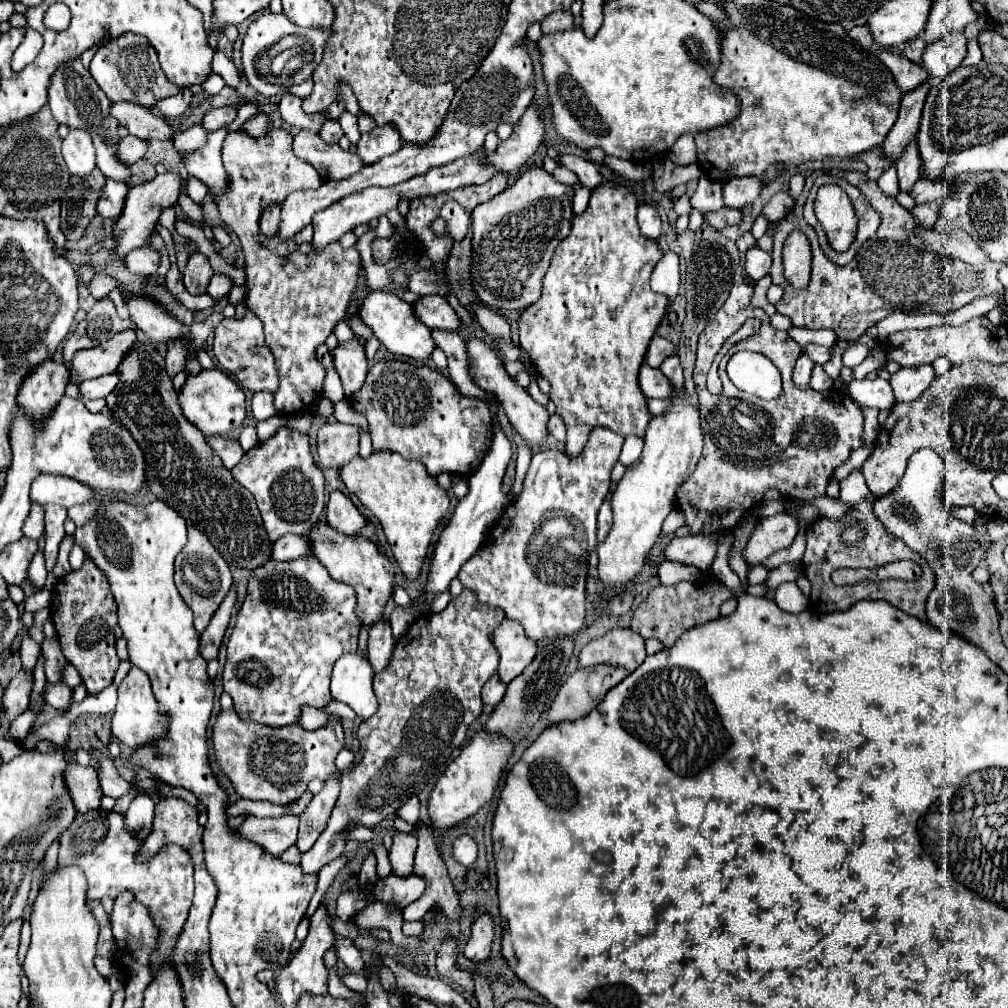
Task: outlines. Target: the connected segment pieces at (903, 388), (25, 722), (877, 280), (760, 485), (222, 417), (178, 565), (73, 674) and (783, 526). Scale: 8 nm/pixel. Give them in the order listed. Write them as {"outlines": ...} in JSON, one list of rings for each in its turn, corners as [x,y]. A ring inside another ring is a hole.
{"outlines":[[[[917,365],[917,367],[901,367],[895,375],[891,375],[891,387],[895,393],[895,401],[911,403],[917,399],[937,377],[933,365]]],[[[27,709],[23,715],[19,715],[13,723],[11,723],[11,729],[9,729],[9,737],[15,741],[15,743],[21,743],[25,741],[31,725],[35,721],[35,709]]],[[[855,173],[855,185],[861,189],[861,193],[867,195],[869,203],[879,211],[881,215],[881,227],[877,229],[877,233],[869,239],[869,243],[863,245],[863,273],[859,269],[859,261],[853,259],[849,265],[845,267],[837,267],[837,265],[829,265],[829,261],[825,259],[825,265],[817,265],[817,257],[815,257],[815,235],[813,229],[807,225],[807,221],[803,219],[803,205],[805,205],[805,193],[803,197],[797,201],[795,209],[783,217],[781,221],[777,221],[775,225],[775,237],[773,237],[773,265],[771,265],[771,279],[773,283],[781,285],[785,295],[783,299],[775,305],[779,313],[787,315],[791,319],[793,325],[797,327],[809,327],[809,329],[831,329],[837,333],[837,339],[841,341],[855,341],[859,339],[869,327],[873,327],[875,323],[879,323],[881,319],[885,319],[887,315],[895,313],[895,311],[903,311],[903,313],[949,313],[955,309],[965,307],[967,303],[971,303],[975,297],[983,297],[989,293],[995,293],[1001,289],[1001,283],[997,279],[997,273],[1001,269],[1001,263],[991,261],[987,257],[987,253],[979,247],[979,243],[975,243],[963,229],[953,229],[953,231],[945,231],[945,233],[937,233],[935,229],[919,229],[913,219],[911,213],[901,207],[895,199],[887,197],[875,181],[869,181],[867,177]],[[801,229],[807,237],[812,251],[812,271],[811,279],[805,289],[793,289],[789,285],[789,281],[785,281],[785,273],[783,273],[783,265],[781,265],[781,245],[785,241],[785,237],[795,231]]],[[[733,285],[715,319],[703,329],[697,349],[695,383],[701,405],[705,447],[693,475],[677,489],[677,503],[685,511],[687,525],[693,535],[701,533],[701,527],[705,531],[735,527],[741,515],[763,499],[765,489],[779,489],[785,495],[783,499],[789,501],[809,501],[823,495],[835,467],[841,465],[853,449],[861,447],[861,407],[845,391],[831,389],[819,393],[815,389],[797,389],[797,385],[793,385],[793,365],[801,349],[785,331],[771,327],[769,315],[763,309],[749,307],[751,295],[753,287]],[[749,317],[761,319],[761,329],[757,335],[747,337],[747,349],[771,359],[783,377],[783,393],[771,401],[743,393],[729,381],[727,375],[721,375],[721,395],[711,395],[707,391],[707,383],[703,381],[723,341],[743,323],[743,319]]],[[[203,369],[201,373],[197,373],[197,377],[187,377],[177,393],[177,401],[181,405],[181,411],[185,413],[185,419],[191,425],[197,425],[197,429],[205,437],[225,435],[231,429],[237,429],[245,419],[245,393],[221,369]]],[[[195,525],[188,528],[187,545],[181,551],[181,555],[183,555],[181,559],[179,557],[175,559],[175,585],[177,585],[183,601],[195,615],[197,633],[201,633],[207,627],[213,613],[217,611],[217,607],[221,605],[221,601],[225,599],[225,595],[229,593],[229,587],[233,583],[231,569],[225,563],[225,559],[219,555],[219,551],[211,545],[207,535],[199,531]],[[211,589],[215,589],[215,591],[211,591]]],[[[65,665],[65,667],[61,669],[61,681],[63,681],[67,687],[75,689],[75,687],[81,683],[81,677],[79,677],[77,669],[73,669],[73,665]]],[[[789,513],[763,517],[757,521],[743,549],[743,557],[749,565],[759,565],[771,553],[789,547],[795,535],[797,535],[797,521]]]]}

